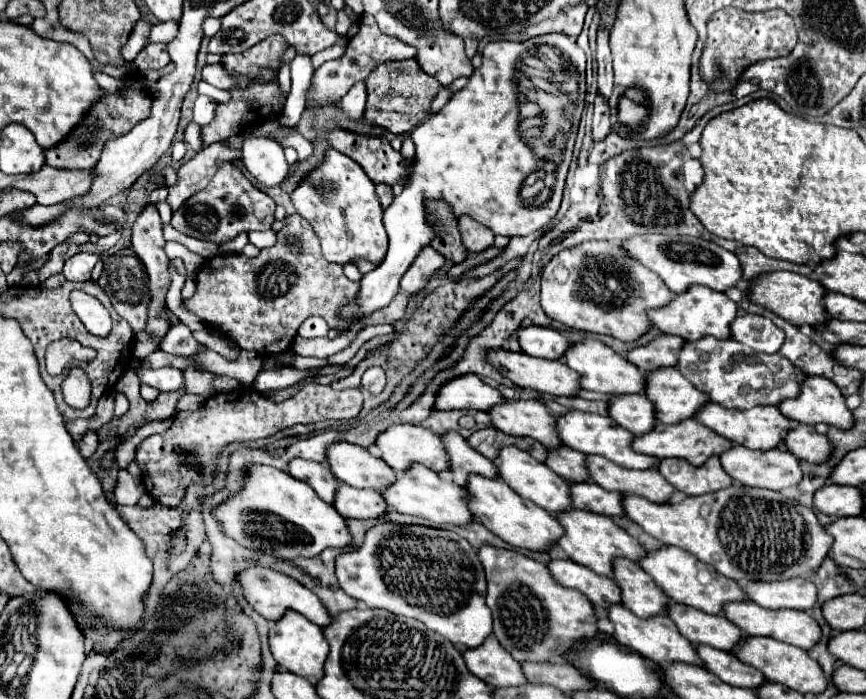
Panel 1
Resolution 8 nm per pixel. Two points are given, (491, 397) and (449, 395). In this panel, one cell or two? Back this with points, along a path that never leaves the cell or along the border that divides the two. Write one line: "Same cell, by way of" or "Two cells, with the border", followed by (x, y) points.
Same cell, by way of (488, 398)

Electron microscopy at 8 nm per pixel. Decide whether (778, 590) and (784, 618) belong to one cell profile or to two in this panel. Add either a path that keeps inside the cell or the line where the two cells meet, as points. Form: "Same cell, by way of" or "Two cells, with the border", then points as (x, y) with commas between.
Two cells, with the border (748, 600), (754, 601), (757, 605), (760, 605), (765, 609), (794, 609), (797, 611), (810, 612)

